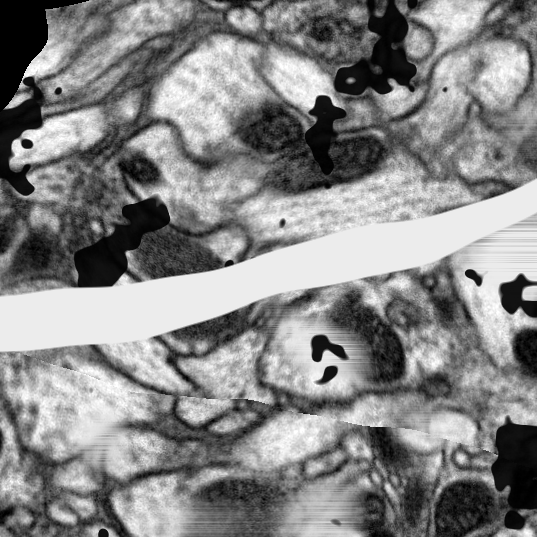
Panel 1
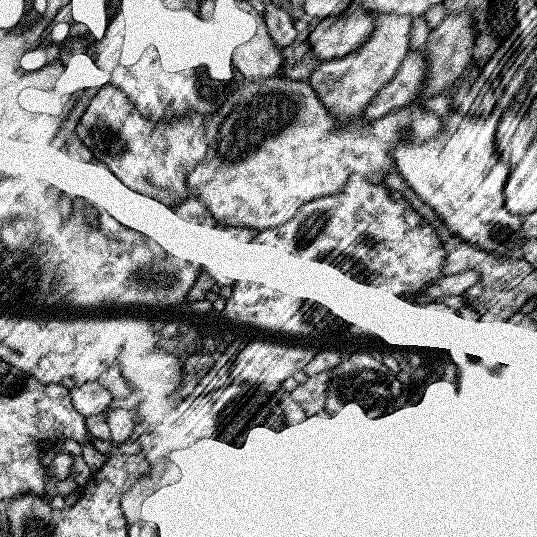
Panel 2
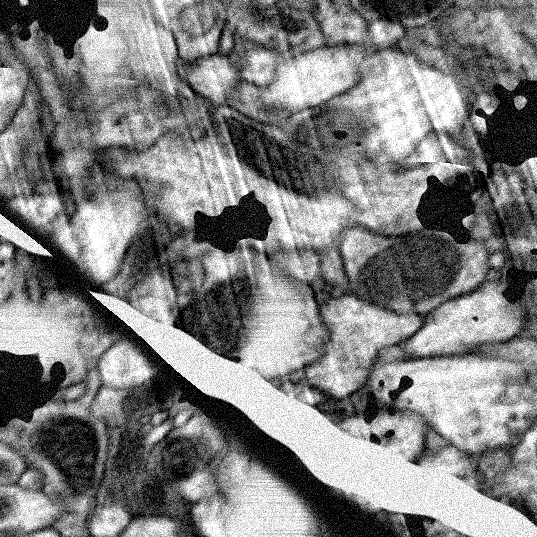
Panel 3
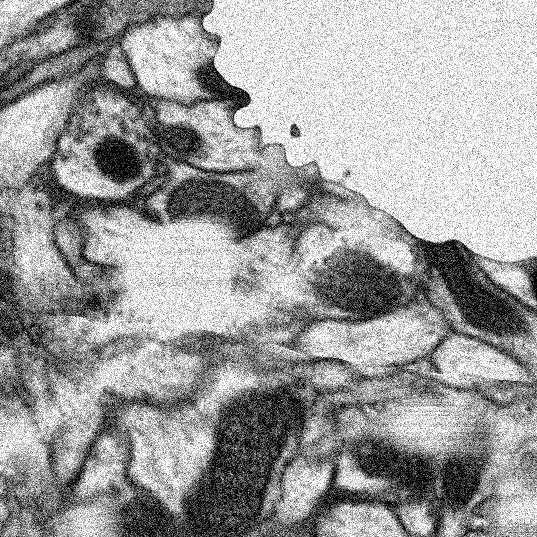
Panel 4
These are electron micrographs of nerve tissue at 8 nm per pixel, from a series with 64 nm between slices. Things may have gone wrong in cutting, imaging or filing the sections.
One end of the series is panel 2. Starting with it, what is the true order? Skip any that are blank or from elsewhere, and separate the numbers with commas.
2, 1, 3, 4

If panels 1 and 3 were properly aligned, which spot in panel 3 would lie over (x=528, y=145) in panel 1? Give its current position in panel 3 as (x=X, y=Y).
(x=90, y=106)

